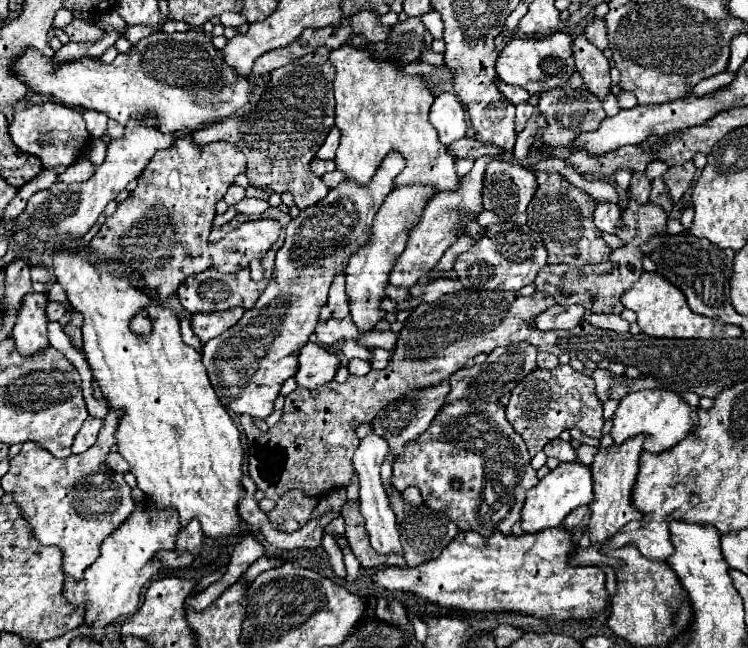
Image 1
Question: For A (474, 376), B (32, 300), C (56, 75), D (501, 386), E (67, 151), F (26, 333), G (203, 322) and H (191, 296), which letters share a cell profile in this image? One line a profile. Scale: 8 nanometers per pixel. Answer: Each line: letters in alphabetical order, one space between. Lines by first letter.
A D
B F
C
E
G
H

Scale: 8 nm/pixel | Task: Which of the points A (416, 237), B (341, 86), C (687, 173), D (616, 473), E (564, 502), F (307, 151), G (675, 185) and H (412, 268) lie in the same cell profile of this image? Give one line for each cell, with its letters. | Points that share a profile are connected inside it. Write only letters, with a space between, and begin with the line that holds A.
A H
B
C G
D
E
F

